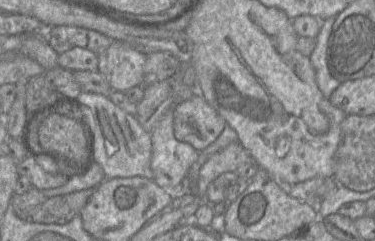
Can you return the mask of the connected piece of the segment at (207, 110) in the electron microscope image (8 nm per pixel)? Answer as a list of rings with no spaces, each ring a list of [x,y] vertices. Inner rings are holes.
[[[199,93],[174,107],[175,138],[190,144],[198,152],[212,144],[223,132],[225,125],[225,120]]]

